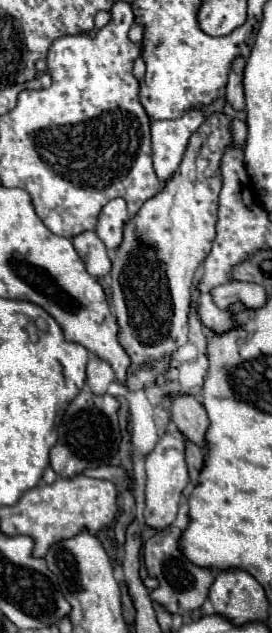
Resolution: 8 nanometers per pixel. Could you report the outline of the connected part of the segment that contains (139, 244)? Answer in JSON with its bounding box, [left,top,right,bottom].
[111,113,233,371]

